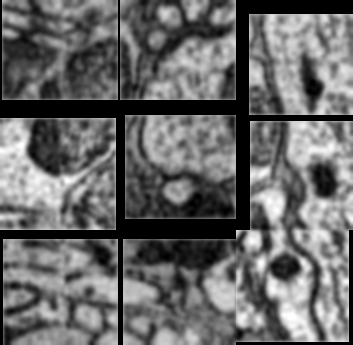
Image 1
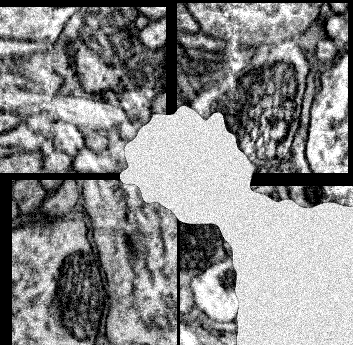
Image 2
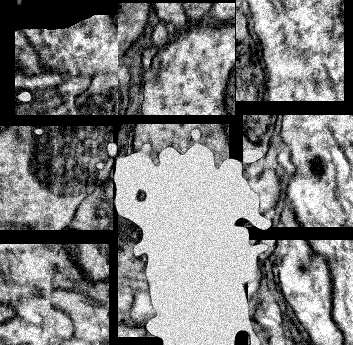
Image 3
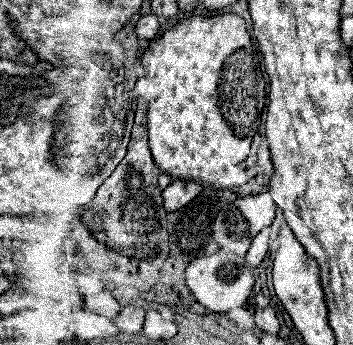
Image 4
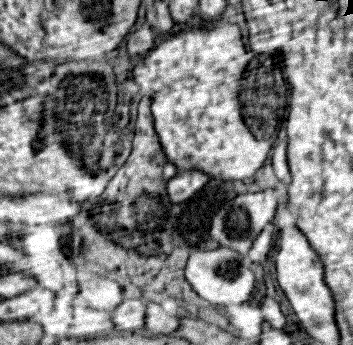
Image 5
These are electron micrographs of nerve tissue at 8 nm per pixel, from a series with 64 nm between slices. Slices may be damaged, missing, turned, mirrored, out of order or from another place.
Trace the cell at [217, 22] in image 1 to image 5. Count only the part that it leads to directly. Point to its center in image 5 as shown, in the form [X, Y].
[212, 1]

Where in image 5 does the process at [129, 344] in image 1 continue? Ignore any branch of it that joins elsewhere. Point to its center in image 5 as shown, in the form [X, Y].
[86, 322]

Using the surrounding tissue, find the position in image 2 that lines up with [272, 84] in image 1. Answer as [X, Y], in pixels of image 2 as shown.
[94, 251]

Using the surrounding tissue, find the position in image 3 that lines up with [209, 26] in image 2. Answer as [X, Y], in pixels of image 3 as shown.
[49, 51]

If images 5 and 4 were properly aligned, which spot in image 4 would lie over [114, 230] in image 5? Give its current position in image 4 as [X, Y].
[109, 236]

